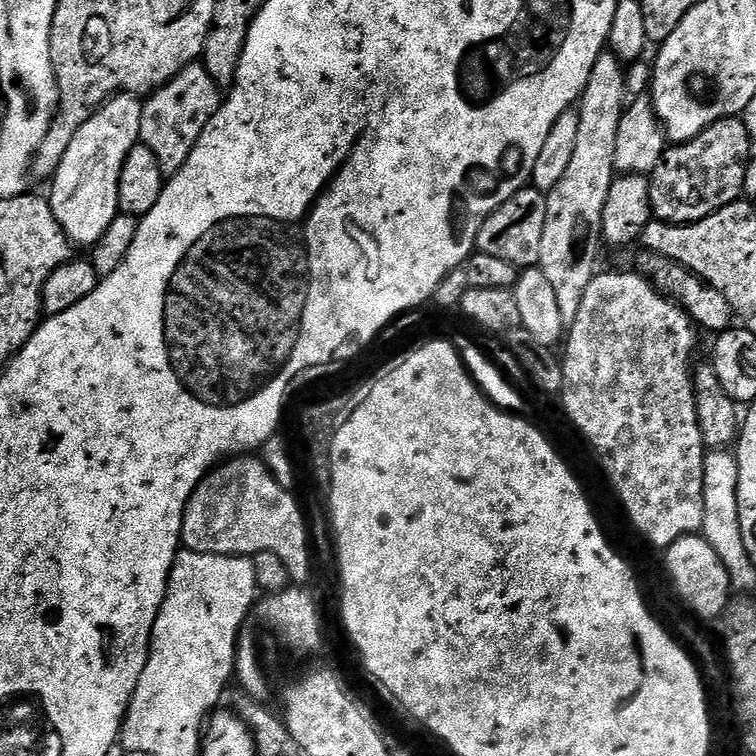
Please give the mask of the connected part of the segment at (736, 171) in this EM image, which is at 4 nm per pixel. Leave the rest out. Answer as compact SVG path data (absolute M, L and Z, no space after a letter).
M740 118L715 121L692 140L665 147L648 181L653 217L666 224L695 224L741 199L752 147L754 141Z

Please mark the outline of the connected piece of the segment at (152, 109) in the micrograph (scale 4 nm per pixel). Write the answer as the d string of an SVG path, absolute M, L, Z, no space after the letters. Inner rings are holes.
M198 62L182 69L175 78L157 89L143 103L140 140L158 158L161 172L166 176L173 176L185 164L202 130L221 103L221 89L205 67Z

